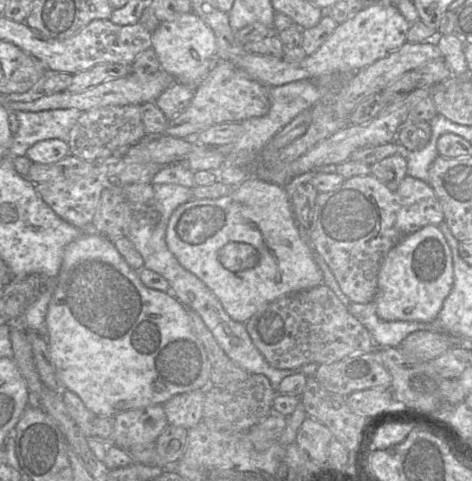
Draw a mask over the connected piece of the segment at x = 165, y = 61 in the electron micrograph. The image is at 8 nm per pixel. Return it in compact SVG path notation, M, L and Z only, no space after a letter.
M192 11L174 20L159 22L152 33L151 48L158 57L161 69L170 74L175 83L188 87L197 87L217 60L212 29Z

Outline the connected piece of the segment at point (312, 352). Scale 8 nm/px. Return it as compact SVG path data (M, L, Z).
M323 284L266 304L244 325L265 360L281 370L297 369L310 363L331 364L378 348L368 329L349 312L332 289Z

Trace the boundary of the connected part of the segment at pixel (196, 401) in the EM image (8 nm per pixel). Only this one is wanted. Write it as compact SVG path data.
M197 390L178 394L162 406L168 425L187 430L200 423L206 390Z

